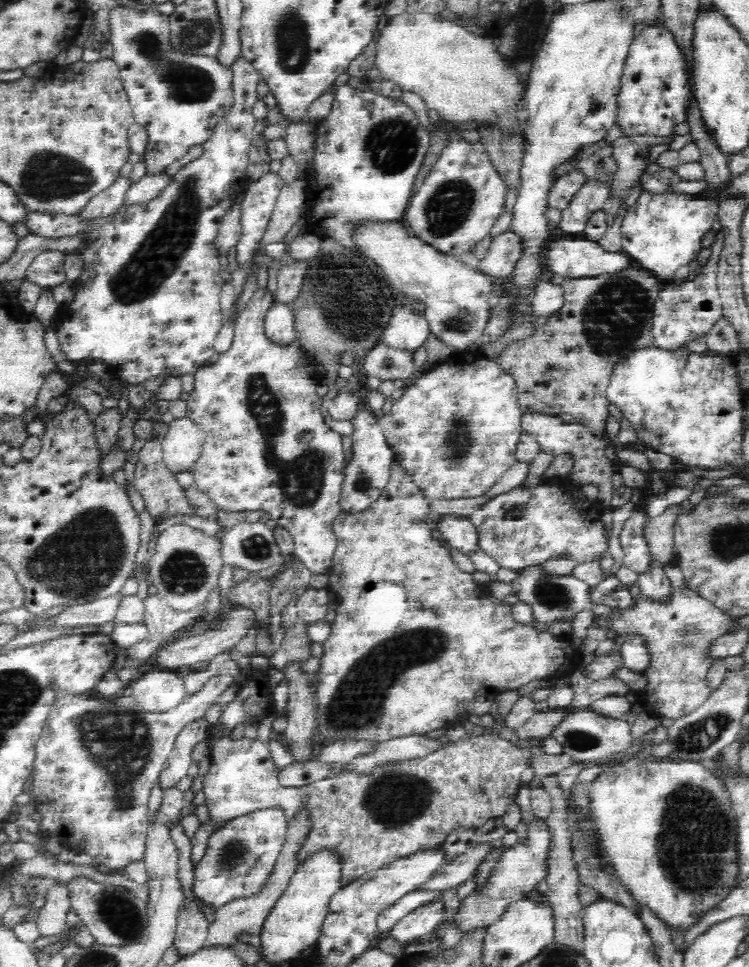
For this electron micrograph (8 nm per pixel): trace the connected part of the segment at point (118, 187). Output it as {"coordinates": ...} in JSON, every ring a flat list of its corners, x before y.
{"coordinates":[[118,177,106,190,93,196,78,215,91,219,113,213,118,207,124,205,130,185,132,185,130,177]]}

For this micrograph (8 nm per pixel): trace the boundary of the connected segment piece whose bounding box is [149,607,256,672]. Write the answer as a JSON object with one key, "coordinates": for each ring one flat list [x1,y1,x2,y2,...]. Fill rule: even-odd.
{"coordinates":[[241,607,224,613,222,622,214,629,205,631,203,634,181,637,172,640,172,644,168,644,165,648,159,648,152,658,149,668,153,670,164,670,177,672,182,666,190,666,196,662,210,661,217,654,230,650,235,644,244,638,244,635,252,628,255,623,254,611,252,609]]}

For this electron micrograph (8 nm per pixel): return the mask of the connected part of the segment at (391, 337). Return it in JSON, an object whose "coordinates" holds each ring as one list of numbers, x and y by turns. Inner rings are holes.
{"coordinates":[[400,305,393,310,380,342,398,352,413,355,426,345,430,336,425,316,414,313,408,305]]}

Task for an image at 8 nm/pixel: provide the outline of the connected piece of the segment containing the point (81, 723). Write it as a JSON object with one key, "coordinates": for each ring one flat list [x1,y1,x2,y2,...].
{"coordinates":[[220,674,219,676,213,676,208,678,203,684,202,688,198,692,186,696,184,702,175,706,173,709,168,710,164,713,146,712,139,708,139,704,132,696,121,696,105,699,100,697,89,697,86,698,80,695,71,695,58,689,56,687,54,700,52,701,48,716,46,717,44,726,41,730,40,739,36,746,36,759,34,764,34,771,30,780,29,787,32,794,32,804,34,807,37,817,38,829,41,830,40,836,57,836,59,838,62,847,66,848,78,848,84,850,84,852,90,854,94,858,94,862,99,866,103,866,105,870,121,870,126,868,128,864,132,862,138,862,142,860,145,854,146,846,146,833,148,827,148,802,151,789,155,786,155,783,159,780,160,772,164,768,164,762,170,755,174,748,175,741,177,740,178,734,185,724,198,720,205,716,206,711,215,704,215,698,220,696,230,685,234,684,234,678,230,674]]}

